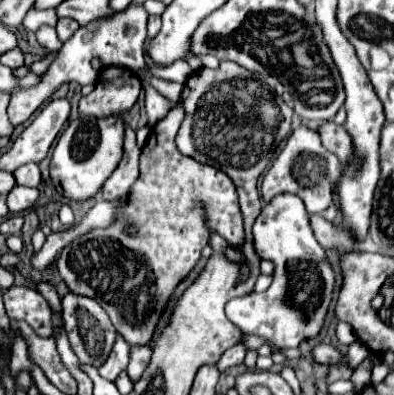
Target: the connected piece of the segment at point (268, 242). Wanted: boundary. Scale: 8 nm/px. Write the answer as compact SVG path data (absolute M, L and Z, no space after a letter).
M289 193L271 199L253 225L253 245L261 259L275 265L273 283L263 293L231 299L225 305L225 315L241 331L241 345L249 335L255 335L269 341L273 349L295 349L319 335L335 289L335 273L323 247L313 237L305 203Z

